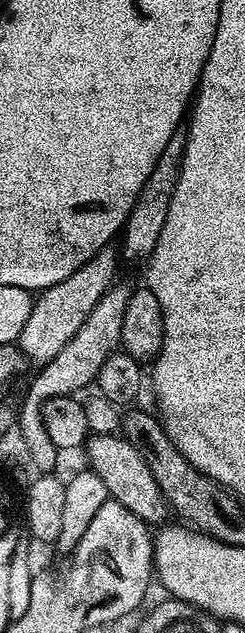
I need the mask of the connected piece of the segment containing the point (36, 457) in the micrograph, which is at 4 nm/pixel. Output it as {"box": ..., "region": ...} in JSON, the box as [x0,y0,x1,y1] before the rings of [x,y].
{"box":[16,281,134,473],"region":[[[123,281],[111,284],[109,290],[101,295],[87,320],[80,325],[72,340],[68,341],[60,353],[52,361],[43,364],[37,371],[38,375],[33,379],[26,391],[24,401],[16,413],[16,429],[26,441],[29,460],[36,465],[37,472],[50,473],[56,468],[60,453],[48,437],[48,431],[44,428],[42,407],[44,401],[51,394],[75,394],[82,387],[90,384],[97,378],[100,367],[110,354],[113,354],[121,344],[122,329],[124,323],[124,310],[127,309],[128,298],[134,290],[130,284]]]}

